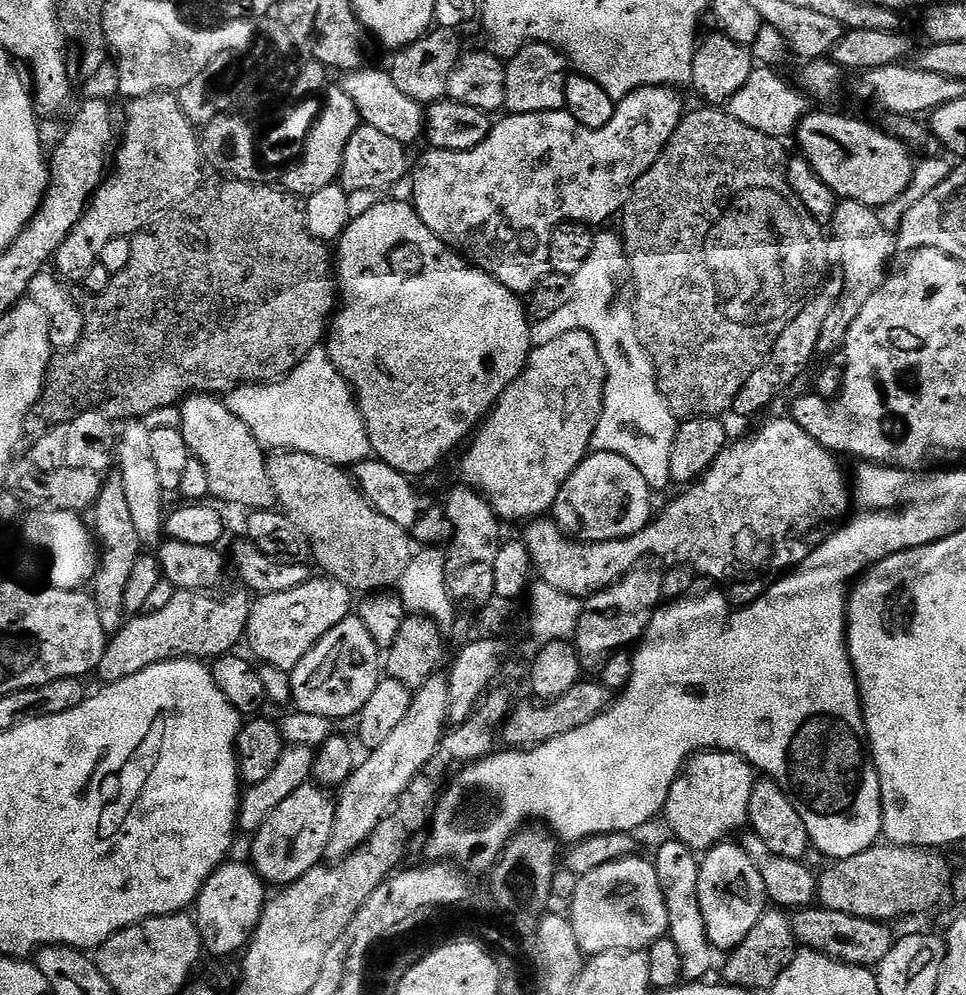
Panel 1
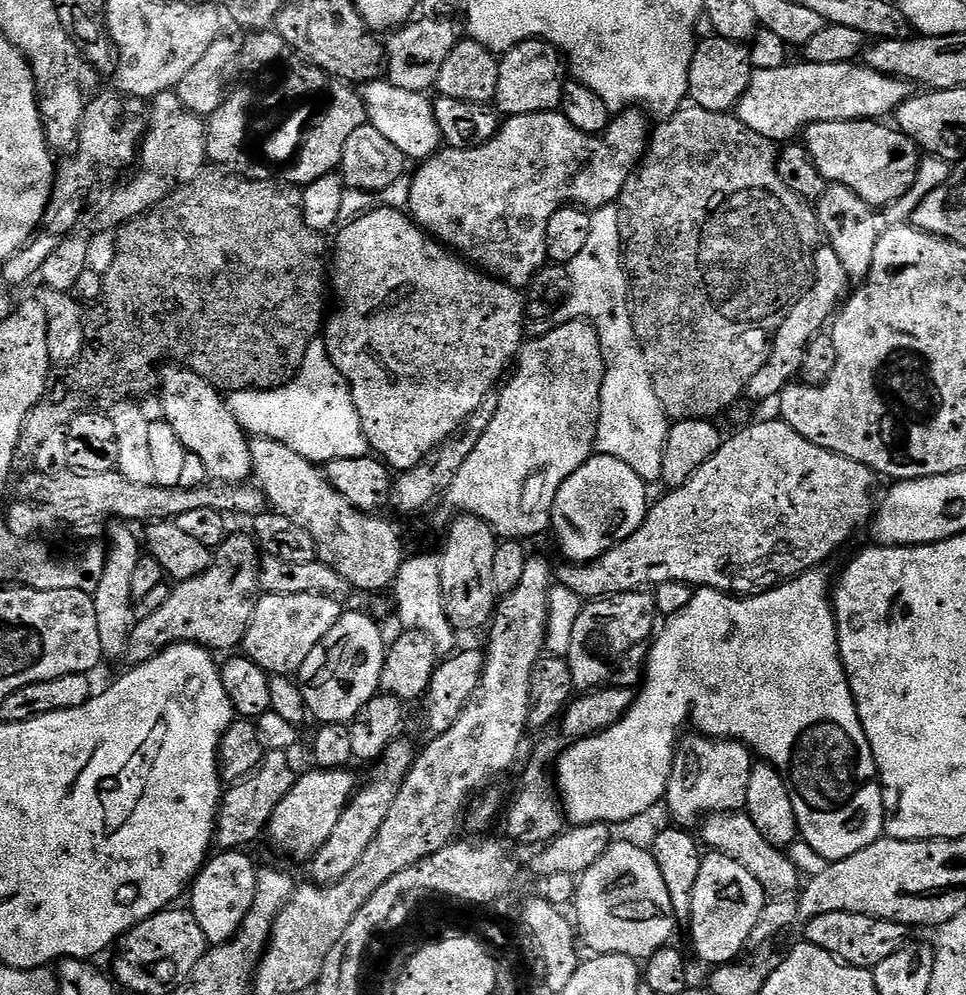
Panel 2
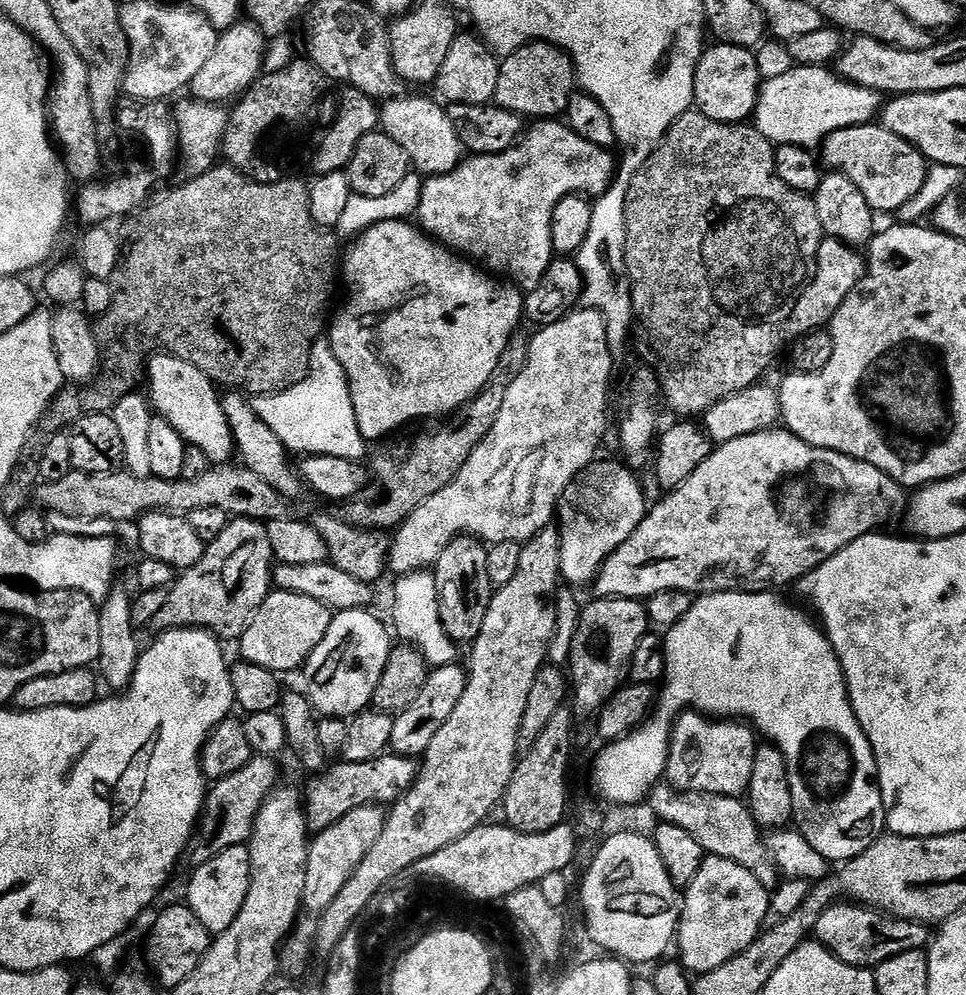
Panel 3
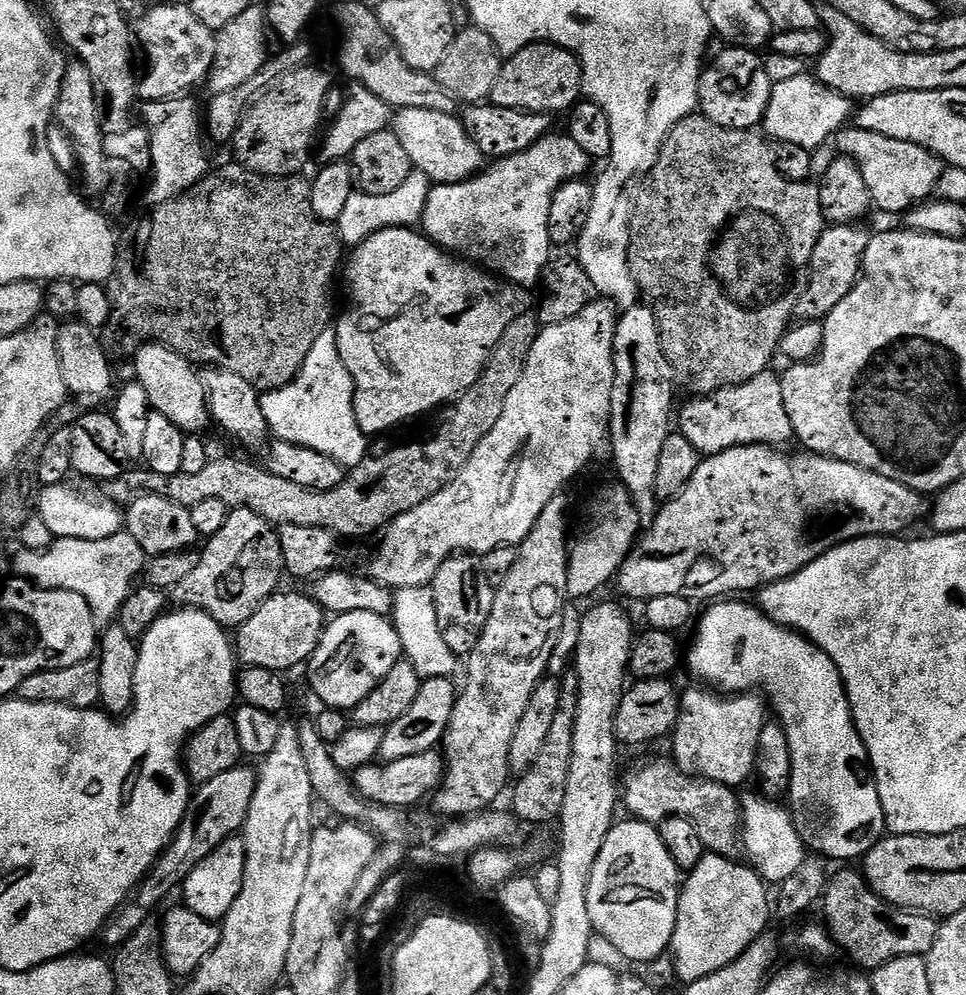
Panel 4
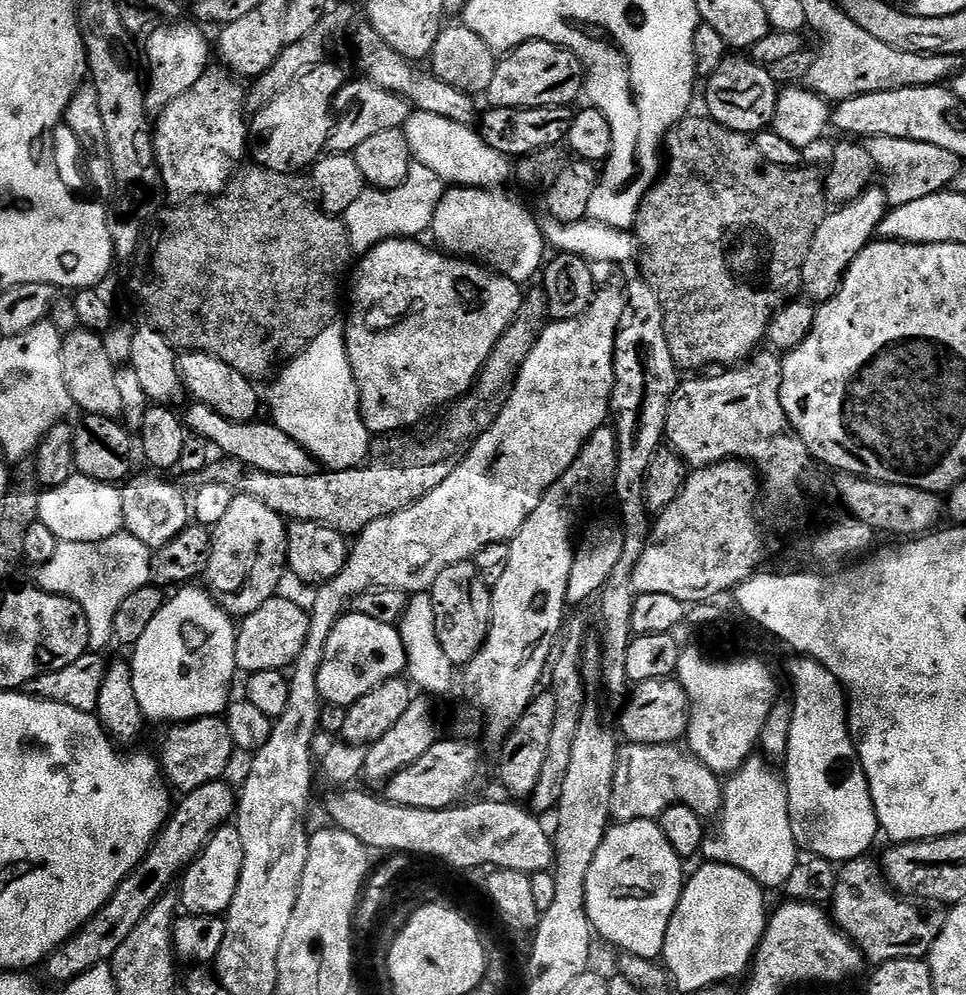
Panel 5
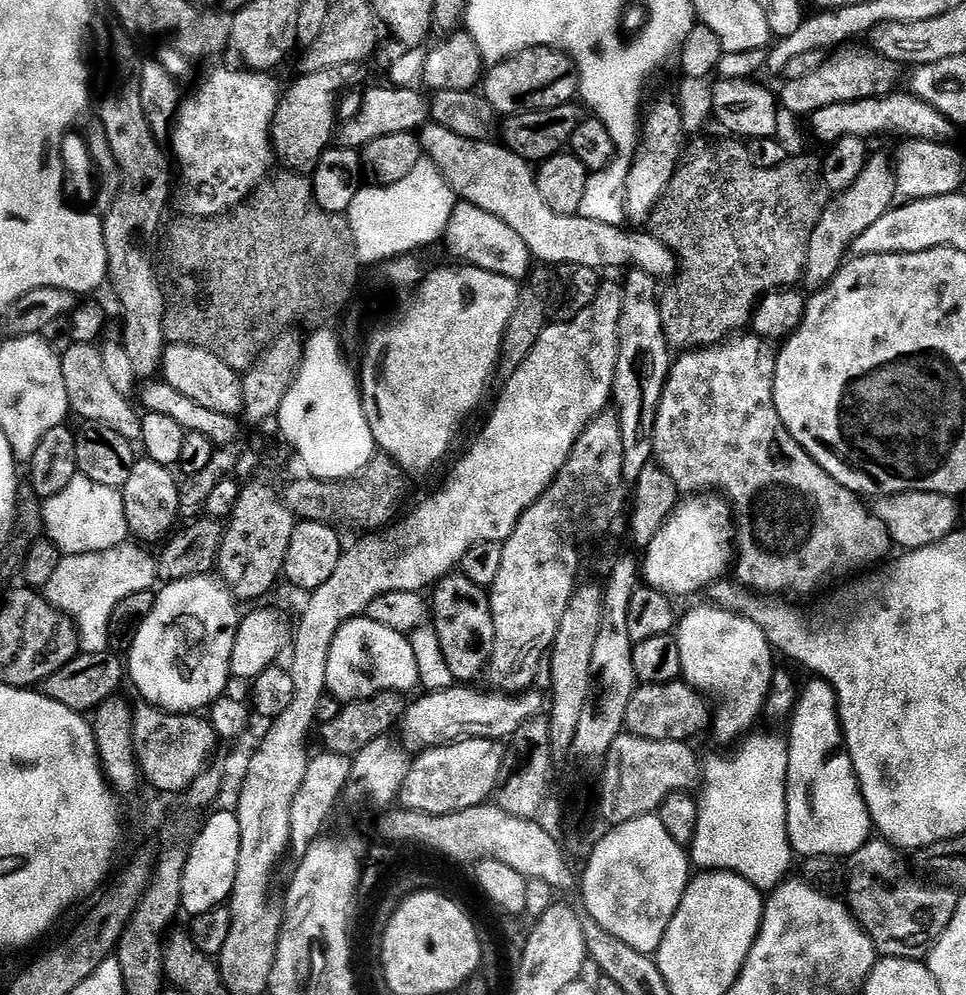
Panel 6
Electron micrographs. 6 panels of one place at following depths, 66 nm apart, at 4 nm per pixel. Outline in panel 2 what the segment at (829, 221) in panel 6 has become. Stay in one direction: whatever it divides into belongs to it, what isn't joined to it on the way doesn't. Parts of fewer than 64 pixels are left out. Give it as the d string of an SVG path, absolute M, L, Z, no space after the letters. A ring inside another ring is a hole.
M827 246L817 248L814 254L814 275L803 298L786 314L786 322L778 326L776 337L772 339L772 349L758 374L750 378L747 399L775 401L799 377L802 370L802 358L814 338L818 338L833 323L834 317L842 307L842 301L849 295L850 281L846 266L838 262L838 254ZM841 299L841 300L840 300ZM825 327L825 328L824 328Z

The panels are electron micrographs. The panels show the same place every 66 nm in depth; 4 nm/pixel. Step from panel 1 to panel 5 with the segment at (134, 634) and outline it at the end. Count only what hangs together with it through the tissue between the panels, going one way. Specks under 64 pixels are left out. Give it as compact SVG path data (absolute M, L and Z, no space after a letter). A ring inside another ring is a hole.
M233 495L226 518L217 524L212 536L212 553L202 577L203 587L222 611L233 618L243 618L254 614L258 606L281 591L280 583L286 577L288 567L288 524L284 517L270 510L262 502L249 496Z

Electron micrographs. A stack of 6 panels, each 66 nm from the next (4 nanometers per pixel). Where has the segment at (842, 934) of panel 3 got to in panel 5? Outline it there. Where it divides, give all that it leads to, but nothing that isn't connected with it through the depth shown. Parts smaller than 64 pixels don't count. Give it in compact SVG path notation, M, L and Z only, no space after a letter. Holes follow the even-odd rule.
M865 854L839 865L838 886L830 905L830 915L836 927L854 941L871 963L873 960L873 965L891 960L924 960L942 930L945 913L940 910L923 912L919 903L893 892L884 876L881 861L872 858Z

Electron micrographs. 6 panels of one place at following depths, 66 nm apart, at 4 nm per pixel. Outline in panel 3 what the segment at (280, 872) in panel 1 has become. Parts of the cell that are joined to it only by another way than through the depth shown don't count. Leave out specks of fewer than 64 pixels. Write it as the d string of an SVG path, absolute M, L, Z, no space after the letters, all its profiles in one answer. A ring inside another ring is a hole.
M385 754L370 762L350 762L344 760L333 763L326 771L311 777L312 780L302 792L302 811L313 833L334 826L355 808L372 805L391 806L407 792L415 782L418 764L411 756ZM336 764L336 765L335 765Z

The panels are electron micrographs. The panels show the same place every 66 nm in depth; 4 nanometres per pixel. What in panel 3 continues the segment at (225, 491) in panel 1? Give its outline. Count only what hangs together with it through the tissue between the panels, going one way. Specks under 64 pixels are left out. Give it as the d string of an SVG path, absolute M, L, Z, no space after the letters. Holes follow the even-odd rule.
M157 354L146 365L146 380L152 383L151 407L166 418L166 422L170 422L178 434L182 434L187 444L202 450L209 465L224 466L231 461L228 460L231 456L233 459L232 431L230 422L226 422L221 393L216 393L217 385L209 376L202 374L198 366L177 356Z

